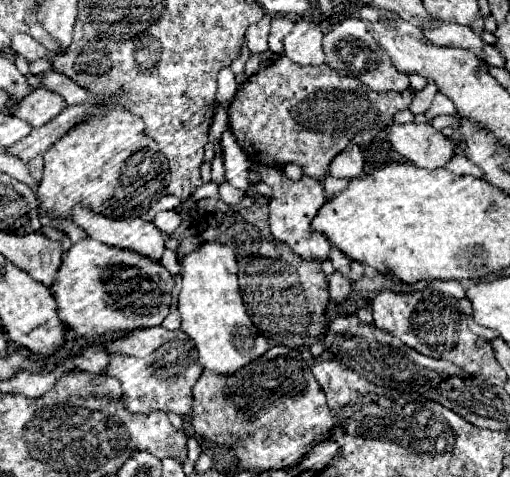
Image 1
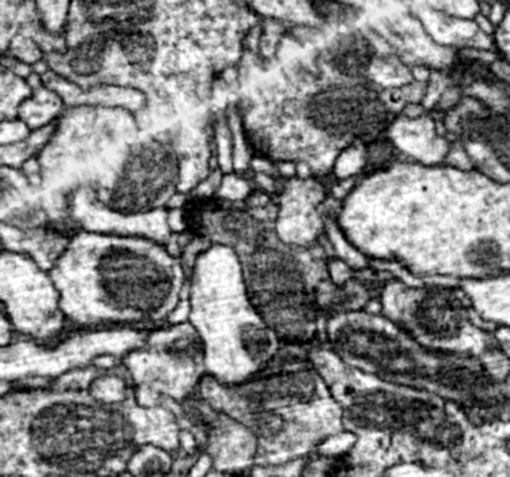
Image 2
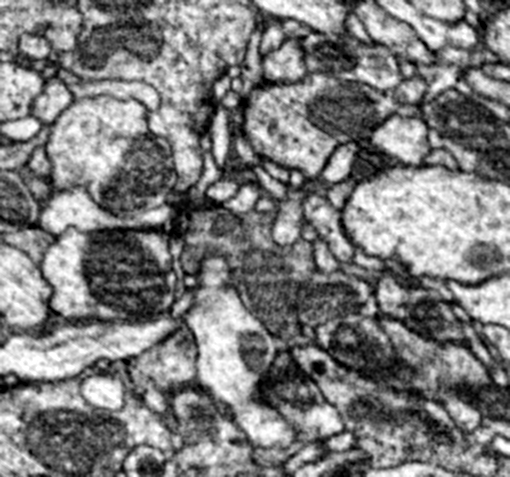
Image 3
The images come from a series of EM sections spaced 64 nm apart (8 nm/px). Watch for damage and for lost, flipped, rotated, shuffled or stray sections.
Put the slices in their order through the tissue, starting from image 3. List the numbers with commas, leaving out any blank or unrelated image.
3, 2, 1

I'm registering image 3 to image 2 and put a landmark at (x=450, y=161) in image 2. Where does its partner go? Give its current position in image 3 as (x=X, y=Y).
(x=443, y=164)

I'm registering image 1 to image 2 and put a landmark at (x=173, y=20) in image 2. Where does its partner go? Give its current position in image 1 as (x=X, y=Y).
(x=180, y=17)

